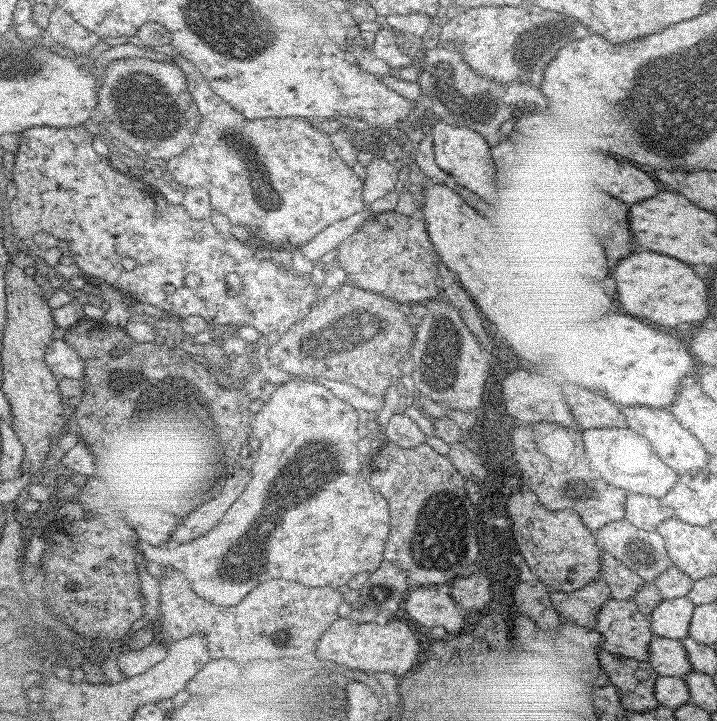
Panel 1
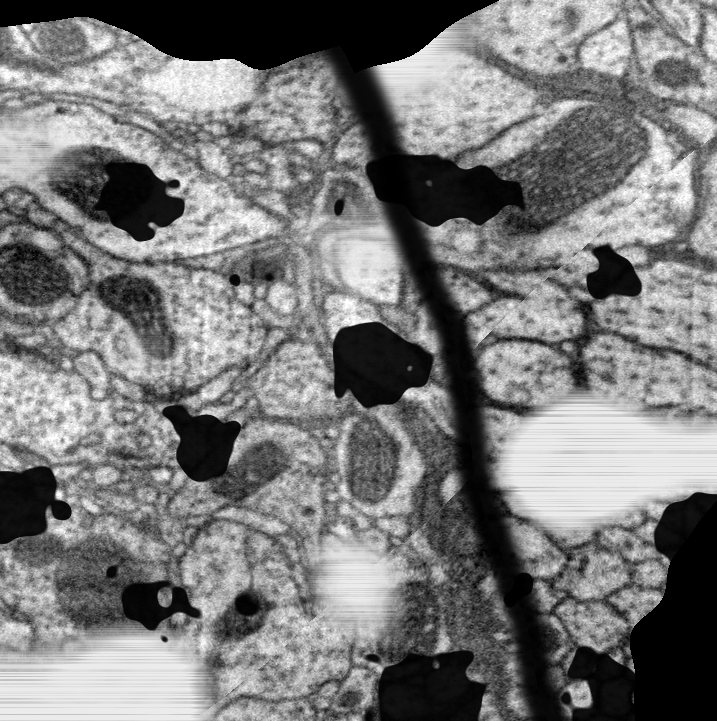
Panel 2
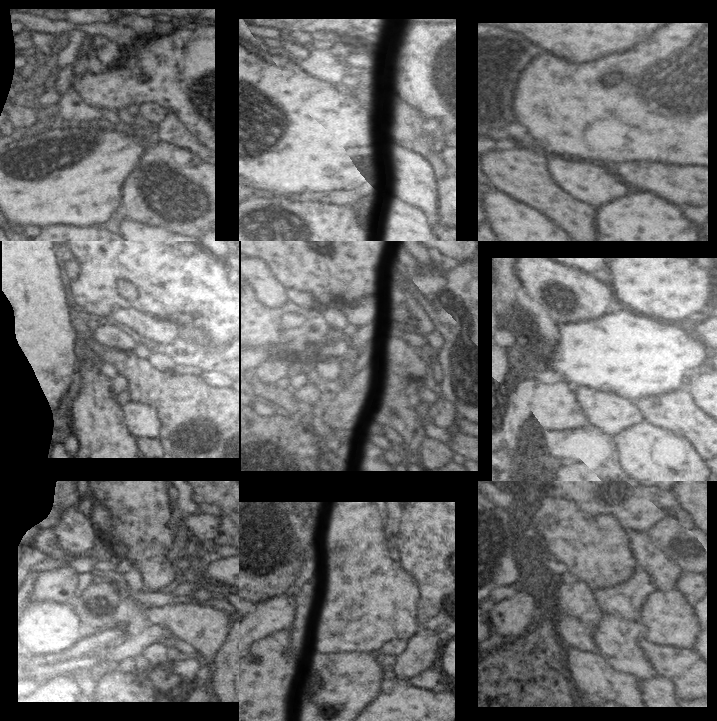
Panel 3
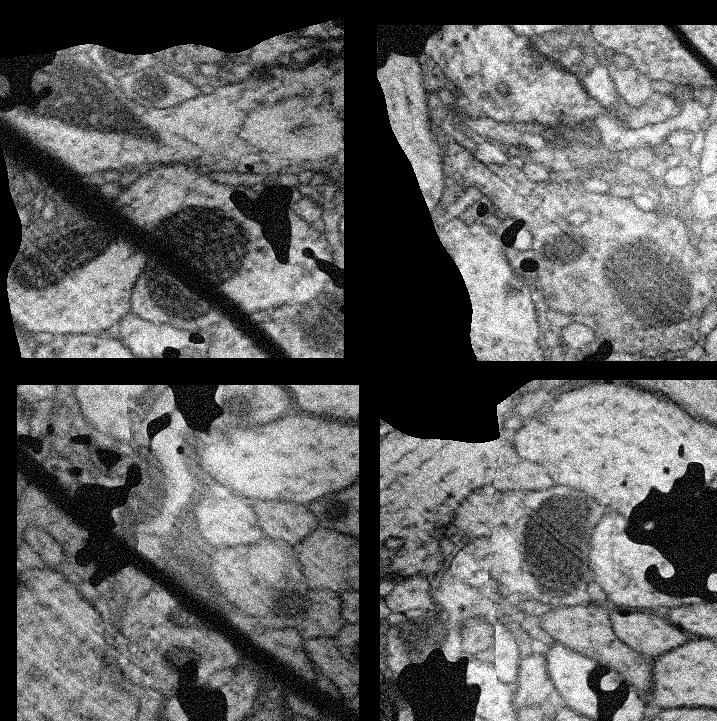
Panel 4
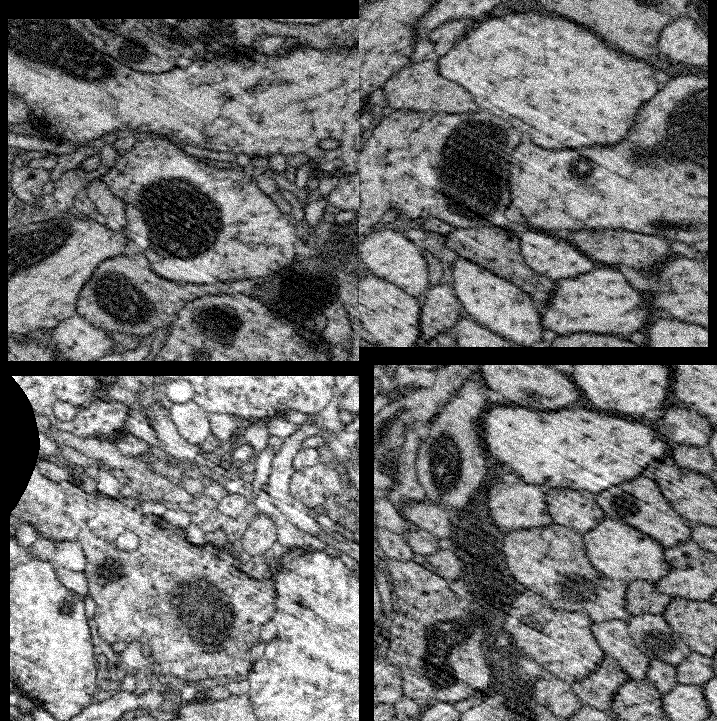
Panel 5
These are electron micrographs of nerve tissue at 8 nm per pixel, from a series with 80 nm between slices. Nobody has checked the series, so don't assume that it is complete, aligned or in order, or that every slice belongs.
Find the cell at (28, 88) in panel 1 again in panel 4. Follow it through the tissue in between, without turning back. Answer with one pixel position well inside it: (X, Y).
(80, 280)

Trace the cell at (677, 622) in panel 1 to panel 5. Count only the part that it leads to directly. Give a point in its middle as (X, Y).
(687, 705)

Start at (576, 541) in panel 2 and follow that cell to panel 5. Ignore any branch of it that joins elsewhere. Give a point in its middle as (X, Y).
(640, 504)

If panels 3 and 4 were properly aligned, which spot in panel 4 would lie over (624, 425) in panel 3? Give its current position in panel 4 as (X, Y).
(308, 533)

